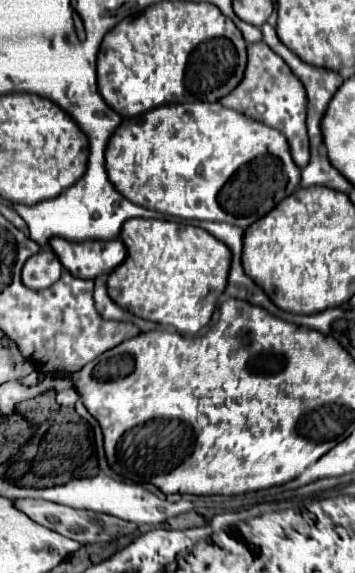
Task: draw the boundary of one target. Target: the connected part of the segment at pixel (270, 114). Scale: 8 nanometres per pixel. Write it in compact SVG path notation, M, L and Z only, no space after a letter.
M264 41L248 45L248 65L244 71L244 79L242 83L238 83L236 91L226 95L226 99L220 99L220 103L228 109L234 109L246 117L252 117L260 123L266 123L268 127L282 131L294 163L300 169L306 167L310 159L306 133L306 93L290 67Z

